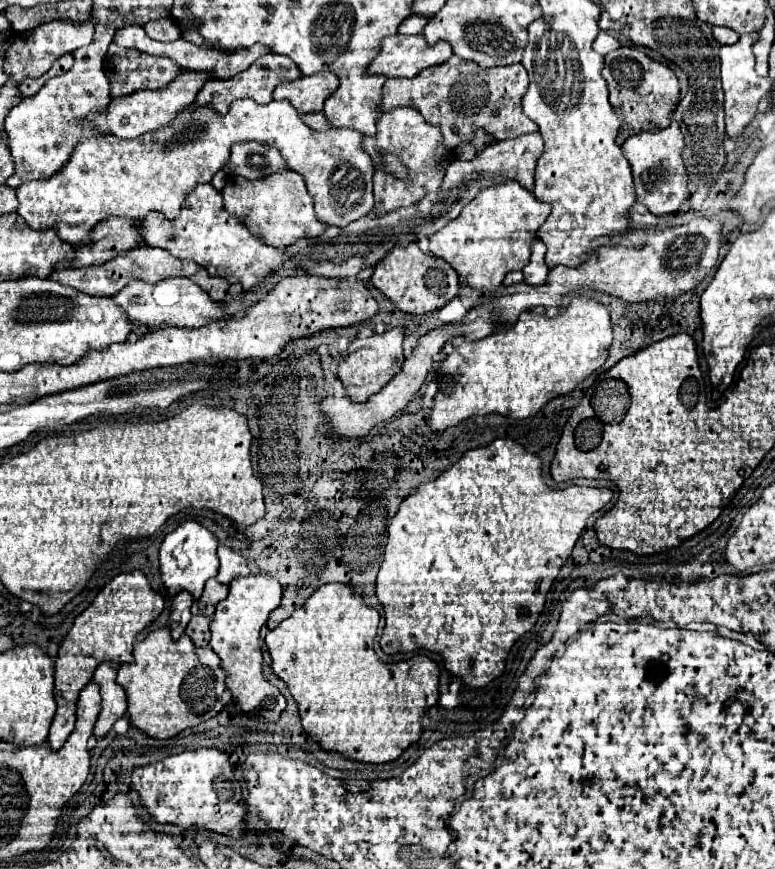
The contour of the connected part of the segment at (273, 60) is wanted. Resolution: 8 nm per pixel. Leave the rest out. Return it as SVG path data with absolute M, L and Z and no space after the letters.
M266 53L260 59L256 59L246 71L242 71L240 75L234 75L232 79L210 79L196 95L196 103L202 103L202 105L212 103L212 107L224 115L228 111L228 105L232 103L232 99L250 97L256 103L270 103L272 91L278 83L292 81L298 77L302 77L302 71L296 67L296 63L292 63L292 59L288 59L284 55L276 55L276 53Z

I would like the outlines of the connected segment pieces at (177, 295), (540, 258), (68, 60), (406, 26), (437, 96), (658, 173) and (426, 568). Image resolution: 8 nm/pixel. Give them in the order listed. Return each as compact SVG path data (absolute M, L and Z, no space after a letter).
M168 277L168 279L162 279L160 283L132 281L128 283L128 287L112 295L112 301L124 309L130 323L146 325L146 327L156 327L162 323L168 323L174 327L202 327L226 315L226 311L220 309L220 303L212 301L208 293L202 291L188 277Z
M536 237L532 243L532 259L530 263L522 269L524 271L524 281L528 285L542 285L546 283L548 277L548 265L544 263L544 255L546 255L546 247L542 245L542 241Z
M68 53L68 55L62 55L62 57L54 63L54 69L50 69L50 71L48 71L48 75L50 75L50 77L56 77L56 75L60 75L60 73L68 71L68 69L72 67L72 63L74 63L74 59L72 59L72 55L70 55L70 53Z
M412 15L412 17L404 19L404 23L400 23L398 33L402 33L402 35L416 35L416 33L422 33L426 21L428 21L428 19L422 17L422 15Z
M452 55L444 65L438 65L436 69L438 83L434 83L432 69L424 69L412 79L386 79L380 111L390 111L394 107L414 107L430 125L440 127L442 143L448 149L456 149L460 143L468 141L474 127L486 129L496 141L514 139L538 129L536 123L528 119L520 107L520 99L524 97L530 83L528 73L520 63L484 69L474 61Z
M674 113L670 117L670 125L664 129L632 135L624 141L622 151L632 165L634 185L636 185L636 201L646 205L654 215L664 213L676 213L680 207L690 199L688 191L688 171L686 163L682 159L684 151L684 137L682 131L674 119Z
M494 439L488 447L468 449L456 461L456 465L442 471L434 481L420 483L414 489L414 493L410 493L402 501L396 517L392 519L392 523L388 527L388 543L384 547L384 561L382 561L382 567L378 571L378 579L376 579L376 595L378 595L378 601L384 607L384 619L386 619L386 627L384 627L384 633L380 637L380 647L386 653L414 651L416 647L438 651L444 657L446 669L454 677L460 677L470 687L488 685L492 679L496 679L504 671L504 661L506 661L508 651L512 649L514 641L534 627L540 611L544 609L546 593L550 591L552 581L556 579L560 567L566 563L568 555L572 553L572 547L574 547L576 539L580 537L580 533L586 525L586 519L592 513L596 513L598 509L602 509L610 499L612 499L612 491L608 487L550 489L542 479L542 461L540 461L540 457L536 453L526 451L514 439Z

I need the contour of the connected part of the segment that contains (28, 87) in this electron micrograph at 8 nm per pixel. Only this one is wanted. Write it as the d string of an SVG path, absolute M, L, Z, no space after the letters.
M26 77L26 79L18 85L18 91L22 93L22 97L28 97L28 95L34 95L42 85L44 85L42 77L38 77L38 79L30 79L30 77Z

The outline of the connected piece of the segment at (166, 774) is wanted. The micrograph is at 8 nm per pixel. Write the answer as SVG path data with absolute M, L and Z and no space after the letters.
M200 747L168 755L160 763L134 767L132 785L140 795L142 805L160 823L174 823L184 829L198 825L216 833L240 837L242 817L246 813L242 787L234 777L228 753L216 747Z

